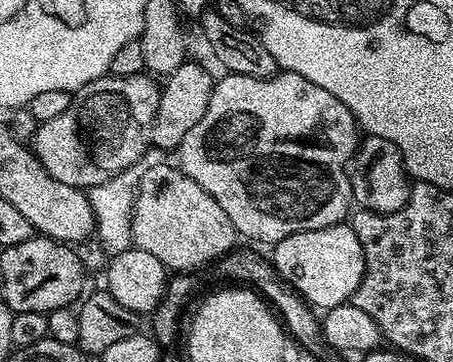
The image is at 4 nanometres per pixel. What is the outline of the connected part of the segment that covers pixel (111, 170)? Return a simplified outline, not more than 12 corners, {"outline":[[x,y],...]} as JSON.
{"outline":[[144,72],[106,75],[38,124],[59,183],[103,184],[151,149],[160,98]]}

